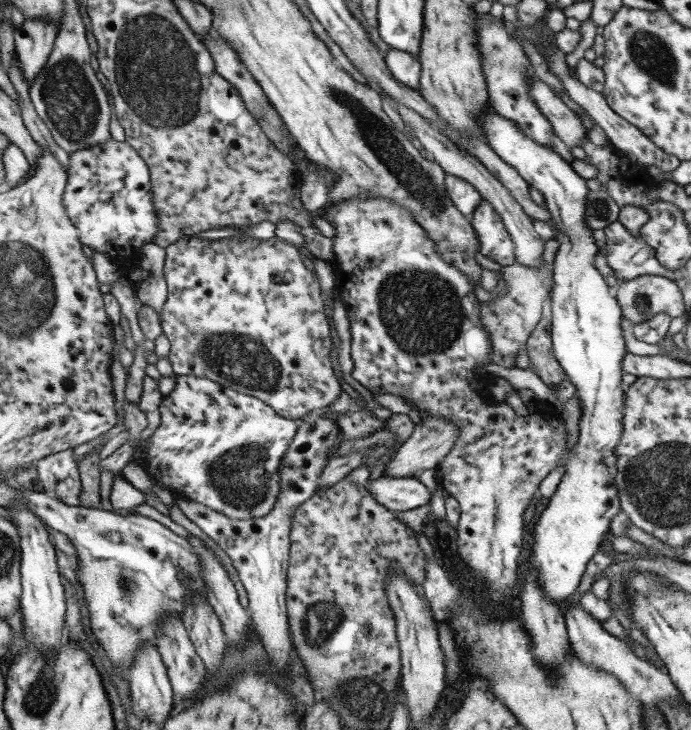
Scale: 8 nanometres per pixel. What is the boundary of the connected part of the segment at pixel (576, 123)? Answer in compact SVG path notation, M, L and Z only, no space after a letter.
M538 78L530 83L530 98L538 104L540 112L548 118L551 130L562 142L572 148L582 146L588 138L585 127L577 113L572 111L556 93Z

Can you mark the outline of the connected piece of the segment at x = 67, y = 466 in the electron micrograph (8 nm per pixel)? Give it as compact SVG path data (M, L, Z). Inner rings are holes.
M74 449L62 450L36 462L44 490L54 492L56 498L67 506L81 504L81 477Z

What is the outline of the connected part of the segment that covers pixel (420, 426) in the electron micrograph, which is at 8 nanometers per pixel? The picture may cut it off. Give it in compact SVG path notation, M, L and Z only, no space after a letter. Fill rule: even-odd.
M422 416L420 423L415 424L412 434L402 443L402 446L386 463L384 475L389 478L405 478L412 474L418 476L424 470L436 469L442 459L452 450L458 439L458 426L440 416Z

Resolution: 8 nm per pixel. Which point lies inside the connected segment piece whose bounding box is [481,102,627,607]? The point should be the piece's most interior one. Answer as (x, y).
(587, 337)

